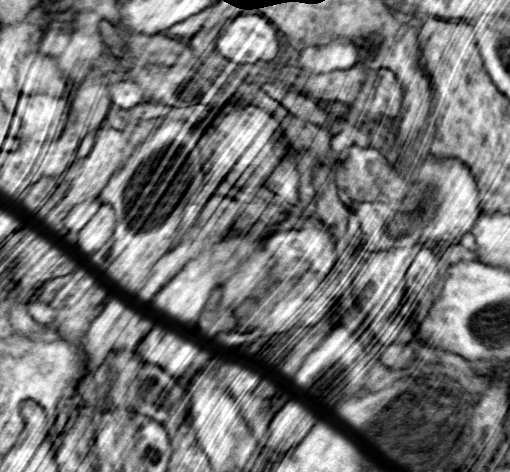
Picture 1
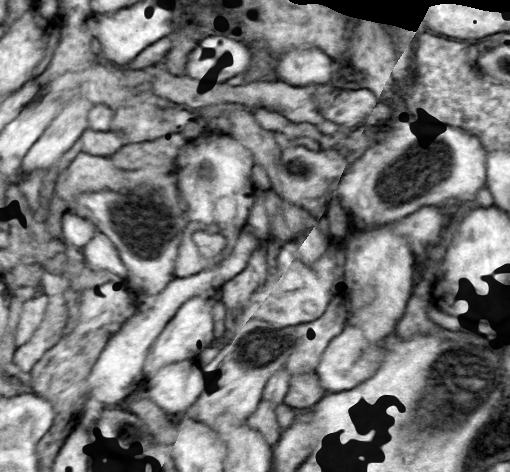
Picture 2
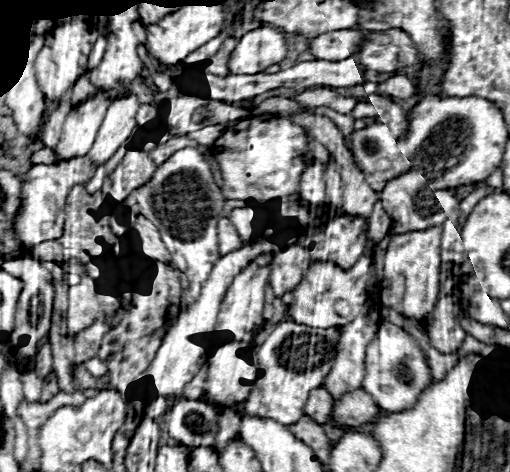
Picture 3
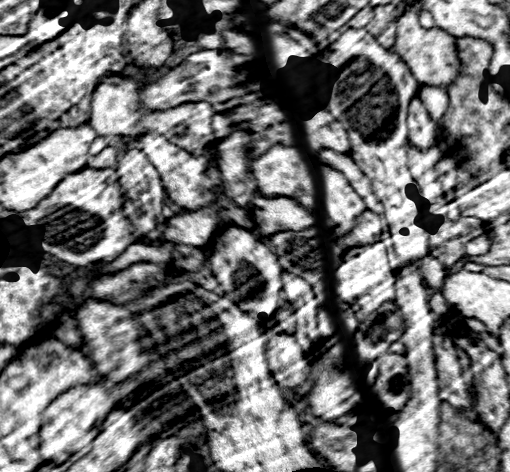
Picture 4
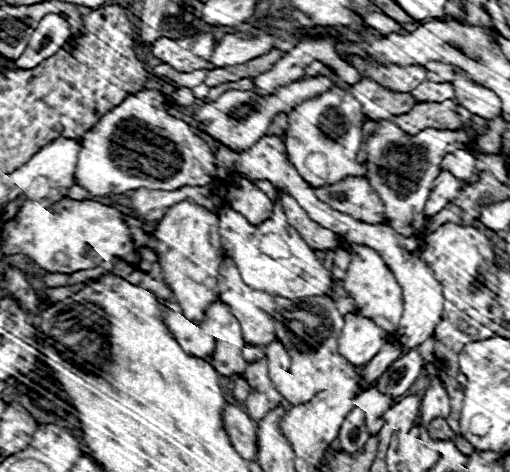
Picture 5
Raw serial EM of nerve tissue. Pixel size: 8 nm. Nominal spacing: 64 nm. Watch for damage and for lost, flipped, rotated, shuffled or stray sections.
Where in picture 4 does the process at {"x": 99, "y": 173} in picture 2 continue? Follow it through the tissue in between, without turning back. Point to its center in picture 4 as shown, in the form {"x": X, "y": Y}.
{"x": 430, "y": 55}

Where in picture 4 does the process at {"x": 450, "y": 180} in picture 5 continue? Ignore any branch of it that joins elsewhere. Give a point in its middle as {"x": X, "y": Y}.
{"x": 420, "y": 132}

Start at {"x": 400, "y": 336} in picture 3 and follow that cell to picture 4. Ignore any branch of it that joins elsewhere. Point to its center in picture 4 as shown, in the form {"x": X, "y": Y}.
{"x": 247, "y": 272}

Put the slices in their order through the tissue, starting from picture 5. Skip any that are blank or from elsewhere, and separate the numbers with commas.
5, 2, 3, 1, 4

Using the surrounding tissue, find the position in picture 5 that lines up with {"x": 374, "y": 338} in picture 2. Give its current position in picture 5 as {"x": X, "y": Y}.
{"x": 190, "y": 306}

